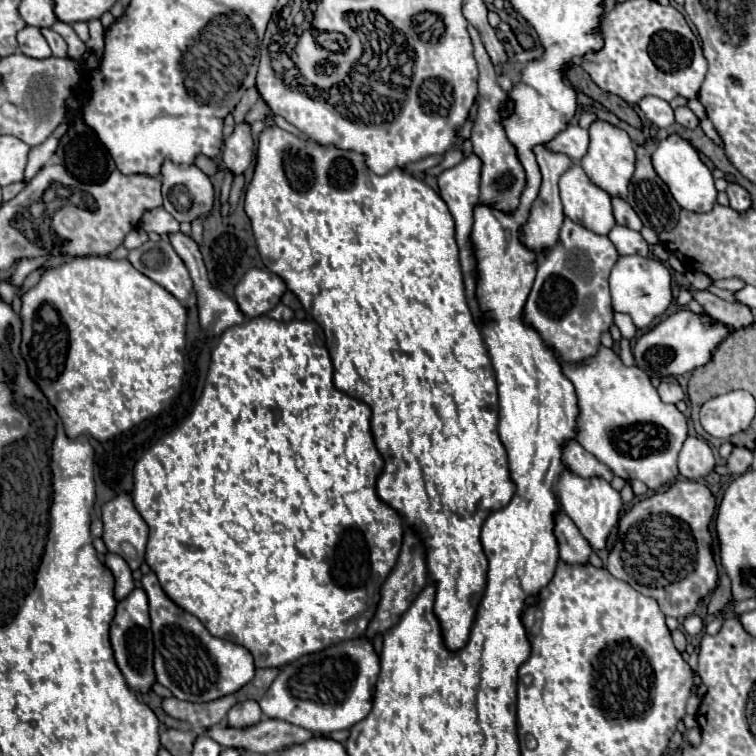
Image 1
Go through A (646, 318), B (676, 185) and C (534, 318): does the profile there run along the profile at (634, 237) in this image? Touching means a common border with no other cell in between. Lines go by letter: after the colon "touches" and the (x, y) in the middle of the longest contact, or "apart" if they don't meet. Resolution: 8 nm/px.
A: touches (636, 255)
B: apart
C: touches (614, 246)

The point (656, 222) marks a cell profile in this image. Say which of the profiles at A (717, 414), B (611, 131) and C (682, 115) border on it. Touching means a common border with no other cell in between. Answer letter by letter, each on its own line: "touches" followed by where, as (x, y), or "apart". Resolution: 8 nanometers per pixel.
A: apart
B: touches (633, 172)
C: apart

